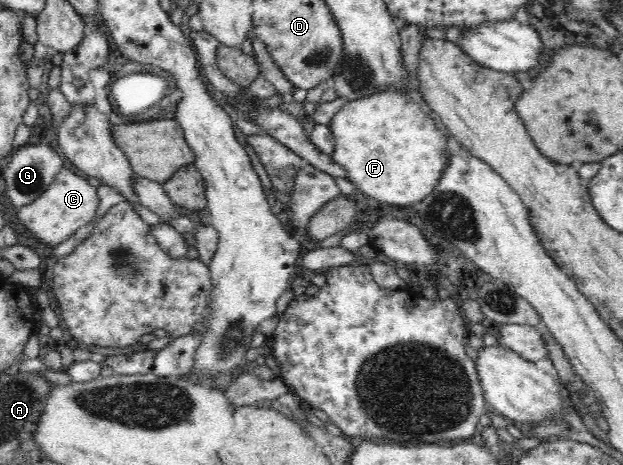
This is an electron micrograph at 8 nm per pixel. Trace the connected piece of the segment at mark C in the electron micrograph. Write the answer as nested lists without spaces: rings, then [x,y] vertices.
[[[63,168],[55,176],[53,183],[35,201],[17,210],[17,221],[41,245],[55,248],[64,243],[65,239],[71,237],[80,227],[93,220],[99,204],[97,188],[90,185],[85,178]]]

